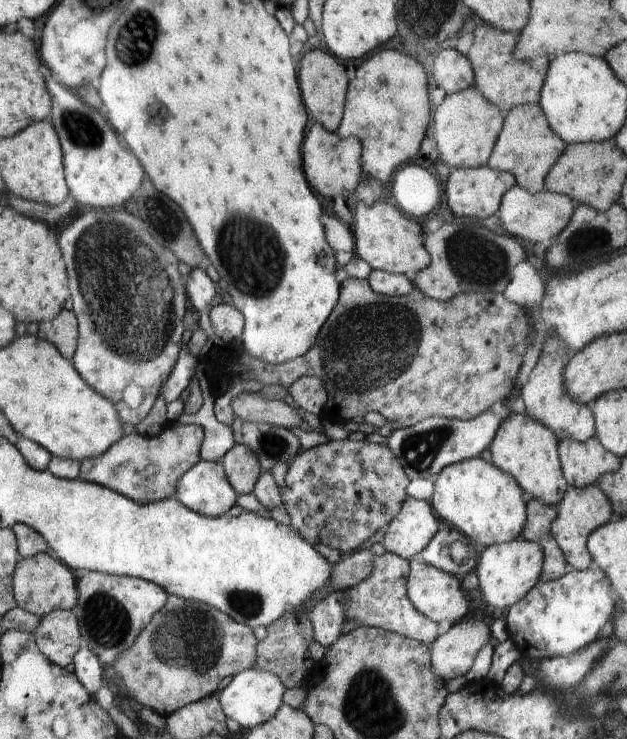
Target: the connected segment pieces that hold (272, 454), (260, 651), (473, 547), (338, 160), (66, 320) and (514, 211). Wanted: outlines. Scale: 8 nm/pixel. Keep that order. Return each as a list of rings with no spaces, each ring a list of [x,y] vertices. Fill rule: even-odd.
[[[234,418],[231,428],[235,444],[244,444],[244,446],[248,446],[256,454],[256,460],[260,464],[262,473],[268,472],[268,470],[271,471],[280,462],[291,463],[292,459],[302,450],[298,438],[287,428],[268,423],[246,422],[239,418]]]
[[[300,606],[298,610],[296,610],[296,608],[290,608],[284,616],[280,616],[274,624],[270,624],[270,626],[266,628],[268,636],[257,644],[256,668],[266,672],[274,672],[274,674],[282,680],[282,684],[285,688],[298,689],[302,684],[308,682],[309,676],[304,667],[304,660],[308,657],[308,646],[313,640],[313,628],[306,610],[308,610],[308,608],[304,608],[304,606]]]
[[[442,523],[440,530],[434,534],[428,546],[422,550],[418,558],[448,574],[454,575],[459,581],[464,580],[467,574],[474,571],[481,549],[468,536],[464,536],[460,531],[448,523]],[[454,542],[463,542],[468,548],[468,558],[462,564],[456,564],[450,557],[450,546]]]
[[[314,123],[304,138],[300,152],[304,162],[302,164],[304,176],[316,192],[320,192],[324,198],[343,196],[345,199],[354,193],[362,172],[360,164],[362,146],[356,136],[340,138],[337,132],[328,132],[321,124]]]
[[[62,310],[54,320],[40,324],[38,336],[46,342],[52,342],[66,360],[72,360],[79,337],[76,315]]]
[[[514,185],[504,193],[497,214],[502,229],[510,236],[538,244],[557,237],[570,222],[577,205],[578,202],[565,194],[554,194],[548,190],[540,194],[530,194],[524,188]]]

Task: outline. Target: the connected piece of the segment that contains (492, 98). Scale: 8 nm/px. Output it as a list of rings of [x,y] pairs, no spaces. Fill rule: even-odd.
[[[487,23],[478,26],[474,32],[474,42],[468,50],[467,57],[474,71],[474,85],[478,92],[491,102],[505,115],[510,109],[523,104],[536,104],[540,102],[542,85],[546,78],[551,57],[543,54],[538,58],[529,60],[518,60],[512,56],[516,44],[518,44],[519,33],[506,36],[510,42],[502,42],[502,31]],[[510,44],[510,46],[508,46]]]

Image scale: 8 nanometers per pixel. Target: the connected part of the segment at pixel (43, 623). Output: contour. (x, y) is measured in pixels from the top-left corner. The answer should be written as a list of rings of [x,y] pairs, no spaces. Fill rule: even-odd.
[[[52,610],[40,617],[34,636],[40,652],[62,668],[73,663],[74,655],[81,648],[78,622],[68,610]]]

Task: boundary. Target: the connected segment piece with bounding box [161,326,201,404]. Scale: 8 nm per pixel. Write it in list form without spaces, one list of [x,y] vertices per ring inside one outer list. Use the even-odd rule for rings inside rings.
[[[194,326],[182,333],[182,350],[178,355],[177,361],[162,385],[162,398],[167,404],[179,399],[182,391],[190,384],[192,376],[196,374],[196,366],[201,361],[200,358],[192,356],[186,348],[188,340],[194,333]]]

